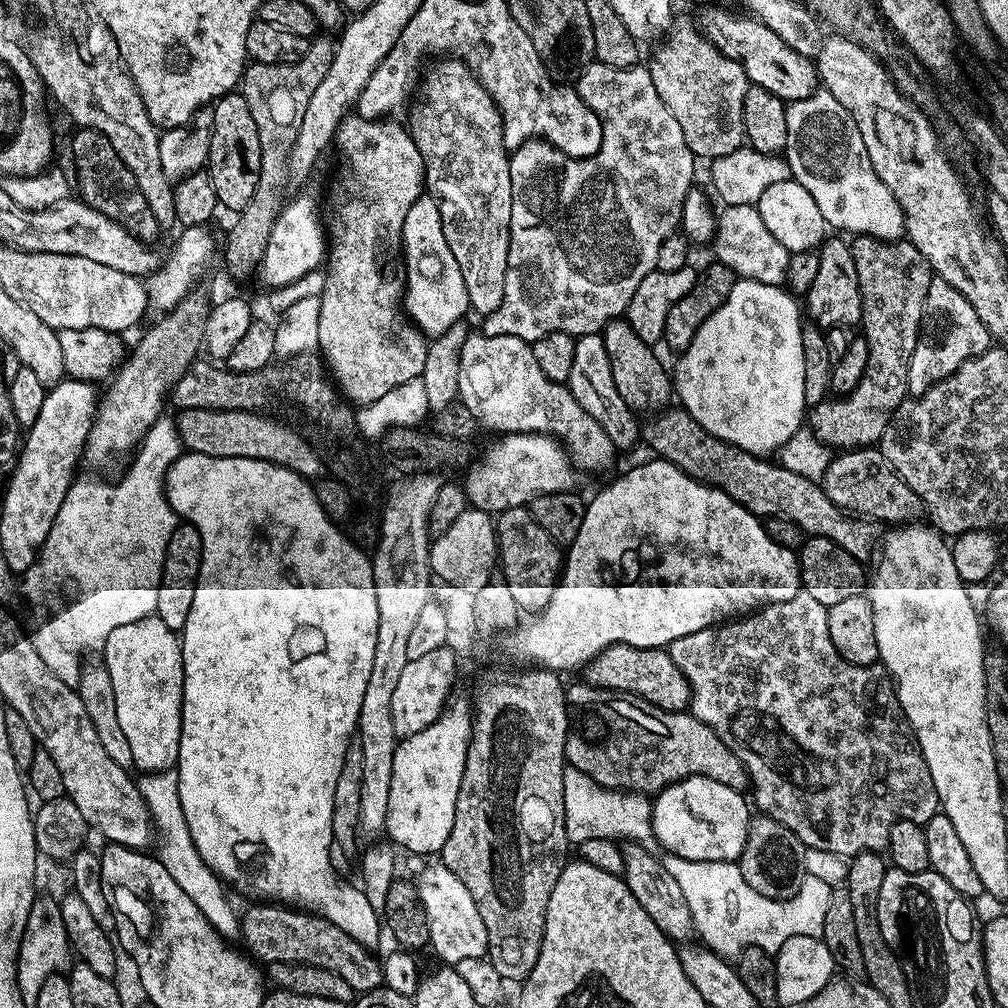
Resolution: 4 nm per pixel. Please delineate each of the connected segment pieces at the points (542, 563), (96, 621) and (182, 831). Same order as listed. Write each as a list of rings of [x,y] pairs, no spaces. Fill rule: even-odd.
[[[527,507],[507,508],[494,520],[496,526],[496,550],[498,568],[505,584],[510,586],[510,594],[514,594],[514,602],[522,605],[525,613],[540,612],[550,602],[552,590],[556,587],[562,571],[562,548],[552,541],[550,534],[538,526]]]
[[[161,416],[140,441],[131,457],[133,460],[128,473],[117,484],[107,484],[104,480],[73,479],[58,510],[58,518],[54,518],[54,526],[42,554],[44,572],[48,572],[48,576],[64,576],[64,580],[68,580],[68,592],[72,592],[72,608],[68,608],[68,616],[72,616],[72,624],[76,624],[76,632],[80,632],[80,644],[96,644],[103,649],[106,638],[110,638],[118,626],[138,622],[155,613],[166,546],[178,523],[176,512],[164,496],[164,478],[169,466],[183,450],[177,423],[172,418]]]
[[[168,769],[162,772],[143,773],[138,779],[139,792],[148,806],[152,815],[153,825],[159,832],[160,846],[156,850],[156,857],[166,866],[170,878],[178,882],[196,906],[203,910],[207,916],[214,915],[214,912],[222,912],[226,908],[224,900],[226,894],[225,885],[219,876],[216,876],[197,852],[193,844],[189,827],[186,826],[185,814],[182,813],[181,798],[178,796],[178,771]]]

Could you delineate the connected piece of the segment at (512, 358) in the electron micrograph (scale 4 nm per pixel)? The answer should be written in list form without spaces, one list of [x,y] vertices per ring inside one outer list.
[[[469,335],[460,348],[460,369],[458,370],[458,400],[474,414],[477,425],[493,428],[496,434],[510,432],[540,432],[544,436],[555,436],[568,450],[568,456],[581,473],[604,472],[618,456],[618,449],[612,445],[606,430],[578,406],[574,394],[570,394],[567,383],[552,381],[542,372],[534,358],[529,341],[517,336]]]

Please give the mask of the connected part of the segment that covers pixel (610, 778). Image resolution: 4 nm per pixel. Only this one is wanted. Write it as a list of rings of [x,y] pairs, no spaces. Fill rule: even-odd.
[[[634,692],[626,698],[626,764],[622,762],[616,770],[598,772],[596,776],[598,778],[590,774],[587,779],[601,789],[645,794],[655,794],[691,776],[705,776],[737,790],[747,789],[750,784],[748,771],[738,754],[734,754],[734,750],[730,750],[706,722],[688,710],[662,710]]]

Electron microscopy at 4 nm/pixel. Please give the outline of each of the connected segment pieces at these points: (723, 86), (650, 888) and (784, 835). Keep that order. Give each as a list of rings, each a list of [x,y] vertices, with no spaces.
[[[691,23],[673,27],[671,31],[663,37],[660,49],[652,56],[652,61],[646,64],[650,78],[654,82],[654,90],[658,90],[658,98],[666,102],[670,114],[678,121],[678,126],[682,126],[682,134],[690,146],[692,155],[697,158],[715,158],[722,155],[730,155],[739,148],[745,147],[744,123],[742,122],[742,102],[746,99],[748,89],[748,79],[738,66],[726,54],[717,50],[708,41],[700,29]]]
[[[627,841],[623,846],[623,868],[622,879],[627,882],[630,890],[638,904],[654,919],[654,924],[675,943],[682,944],[695,937],[693,926],[693,916],[690,908],[683,897],[682,890],[679,889],[678,882],[671,877],[666,870],[663,861],[651,849],[647,849],[642,844]]]
[[[756,814],[748,821],[746,846],[738,863],[742,870],[742,878],[746,878],[746,882],[750,882],[754,890],[758,890],[758,894],[775,900],[788,900],[794,894],[798,894],[804,881],[803,875],[796,876],[796,871],[804,864],[804,855],[804,843],[798,838],[798,834],[794,834],[794,830],[782,826],[782,822],[774,822],[774,818]]]

